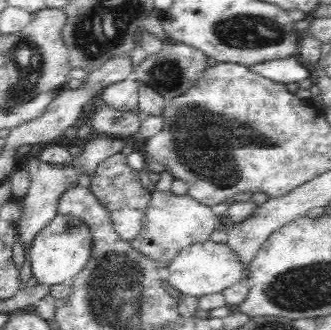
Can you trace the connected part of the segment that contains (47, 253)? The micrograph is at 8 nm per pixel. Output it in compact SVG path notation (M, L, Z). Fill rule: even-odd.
M58 213L52 221L37 235L29 250L32 275L38 283L57 285L71 281L87 265L93 248L91 228L79 216Z

